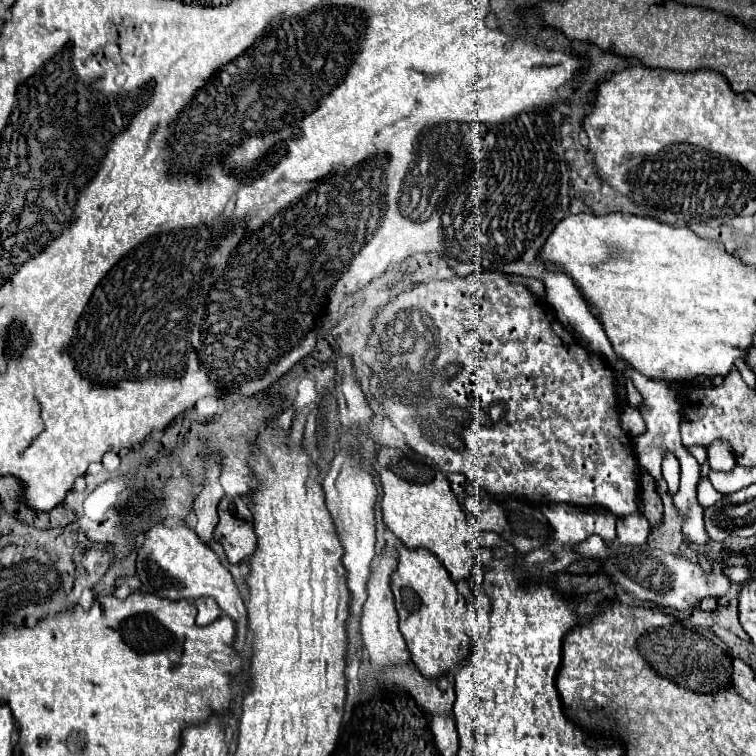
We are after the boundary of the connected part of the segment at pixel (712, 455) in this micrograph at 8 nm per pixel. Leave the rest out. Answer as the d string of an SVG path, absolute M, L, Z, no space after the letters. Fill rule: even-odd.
M715 440L707 446L709 466L713 470L731 470L735 466L735 454L727 440Z

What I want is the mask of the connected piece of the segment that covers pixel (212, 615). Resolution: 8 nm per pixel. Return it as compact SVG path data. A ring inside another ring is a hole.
M195 598L193 604L197 606L197 624L211 624L221 614L213 598Z

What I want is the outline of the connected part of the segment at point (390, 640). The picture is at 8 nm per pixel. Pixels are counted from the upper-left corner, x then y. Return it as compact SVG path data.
M385 544L383 546L383 554L381 560L377 560L371 566L371 576L367 582L367 600L361 612L361 636L363 636L363 644L369 652L369 658L373 664L379 666L391 666L391 664L401 664L401 662L409 662L409 652L405 646L405 640L397 628L397 610L395 610L395 602L393 602L393 592L391 592L391 574L397 568L397 548L393 544Z

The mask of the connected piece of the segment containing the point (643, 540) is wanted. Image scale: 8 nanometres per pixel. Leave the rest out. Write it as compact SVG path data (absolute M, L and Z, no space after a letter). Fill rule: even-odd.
M631 514L617 520L617 542L627 546L645 546L649 540L649 522L643 514Z

